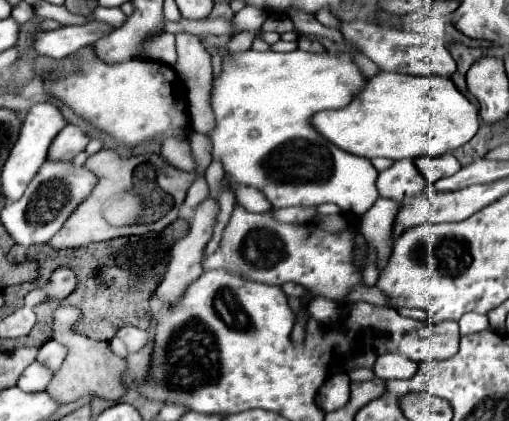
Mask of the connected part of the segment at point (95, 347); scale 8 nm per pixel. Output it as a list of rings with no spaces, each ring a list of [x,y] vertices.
[[[59,307],[55,311],[55,339],[67,347],[67,357],[59,369],[59,375],[51,379],[47,385],[47,393],[59,403],[69,403],[79,399],[85,393],[91,393],[95,397],[105,399],[119,399],[125,393],[125,385],[121,381],[121,375],[125,371],[125,359],[111,353],[109,343],[105,341],[93,341],[89,337],[83,337],[79,333],[73,333],[69,327],[79,319],[79,311],[73,307]]]

